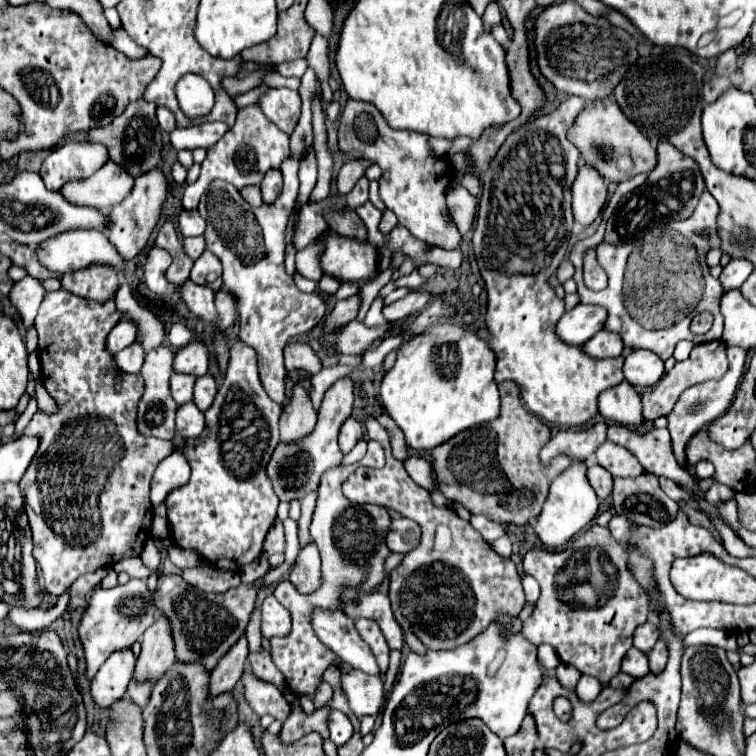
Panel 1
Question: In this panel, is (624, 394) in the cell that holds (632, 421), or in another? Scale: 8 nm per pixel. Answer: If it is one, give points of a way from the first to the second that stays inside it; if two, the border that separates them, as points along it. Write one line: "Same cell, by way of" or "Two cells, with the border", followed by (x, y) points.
Same cell, by way of (626, 411)

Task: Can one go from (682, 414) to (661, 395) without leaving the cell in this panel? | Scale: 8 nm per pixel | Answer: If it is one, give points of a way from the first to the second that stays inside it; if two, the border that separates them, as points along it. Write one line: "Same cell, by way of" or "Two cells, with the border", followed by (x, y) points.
Two cells, with the border (667, 418), (673, 412), (679, 397), (689, 387), (703, 381), (717, 380), (725, 374), (726, 368), (729, 368), (726, 346)

